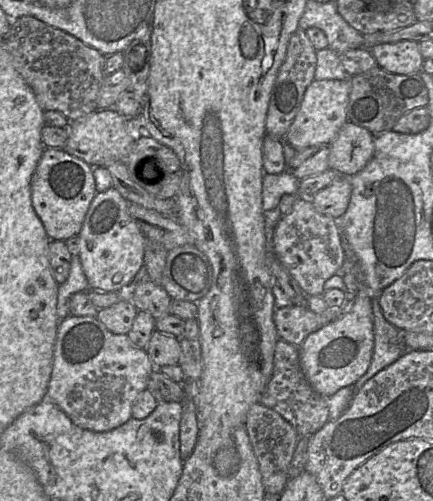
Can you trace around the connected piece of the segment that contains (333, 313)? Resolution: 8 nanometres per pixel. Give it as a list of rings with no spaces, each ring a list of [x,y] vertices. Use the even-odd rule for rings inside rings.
[[[346,301],[341,306],[329,306],[322,313],[314,313],[307,306],[288,305],[283,308],[275,308],[273,320],[279,339],[299,347],[304,339],[311,333],[338,319],[352,309],[352,301]]]

